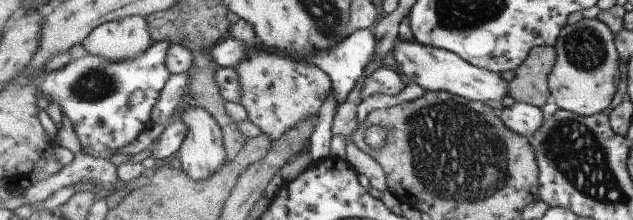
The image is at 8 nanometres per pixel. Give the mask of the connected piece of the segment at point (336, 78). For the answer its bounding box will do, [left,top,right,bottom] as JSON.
[302,29,378,104]

